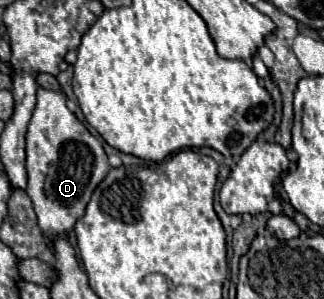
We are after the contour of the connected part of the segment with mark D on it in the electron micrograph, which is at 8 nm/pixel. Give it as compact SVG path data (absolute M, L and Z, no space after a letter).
M44 87L38 89L36 106L25 135L26 193L34 203L38 225L46 239L56 239L56 235L70 233L74 229L76 221L86 211L94 189L110 171L100 139L96 139L90 131L86 139L86 131L88 129L66 107L66 95L62 91L50 91Z

